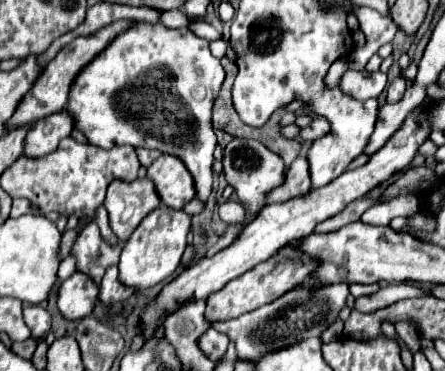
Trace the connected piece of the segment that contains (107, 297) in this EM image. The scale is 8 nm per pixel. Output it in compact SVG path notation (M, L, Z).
M112 265L112 267L106 271L104 279L102 279L102 287L100 287L98 299L100 299L100 303L102 303L104 307L110 309L110 307L114 307L116 303L126 301L134 291L136 291L134 287L126 287L126 285L122 285L122 283L118 281L118 267Z

